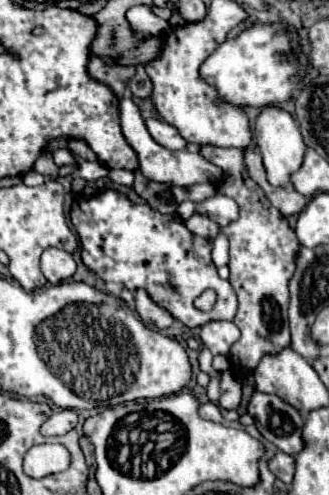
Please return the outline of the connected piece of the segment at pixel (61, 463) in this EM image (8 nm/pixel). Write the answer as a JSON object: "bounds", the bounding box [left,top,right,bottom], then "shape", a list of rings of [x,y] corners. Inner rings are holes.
{"bounds":[23,444,71,478],"shape":[[[37,444],[25,454],[23,470],[31,478],[45,478],[67,470],[71,464],[71,454],[61,444]]]}

